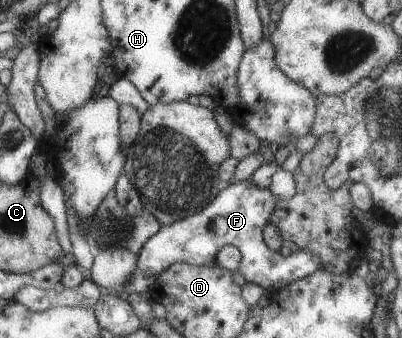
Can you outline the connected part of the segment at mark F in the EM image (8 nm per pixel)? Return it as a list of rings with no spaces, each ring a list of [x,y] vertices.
[[[250,178],[227,184],[209,204],[199,212],[168,225],[160,225],[157,232],[139,247],[136,266],[124,286],[124,292],[143,294],[153,286],[157,275],[173,263],[209,265],[225,245],[240,250],[240,274],[246,282],[258,284],[268,295],[274,294],[290,282],[323,269],[320,260],[305,249],[283,257],[272,251],[262,239],[262,228],[273,212],[276,196],[267,187],[259,188]]]

